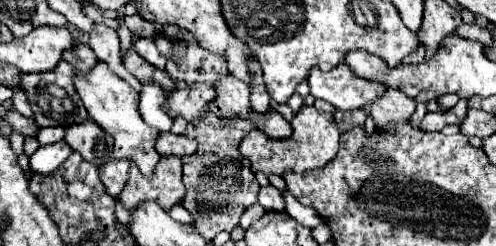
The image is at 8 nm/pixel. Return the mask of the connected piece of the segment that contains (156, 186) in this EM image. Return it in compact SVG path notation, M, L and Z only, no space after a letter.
M162 157L150 177L140 175L140 169L130 163L128 183L118 195L122 205L132 211L142 201L156 201L162 209L170 209L184 197L182 185L182 159Z

